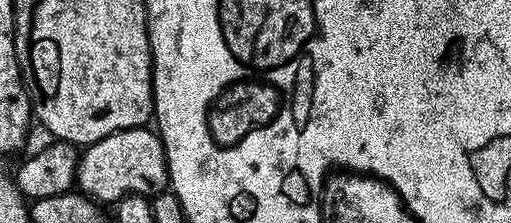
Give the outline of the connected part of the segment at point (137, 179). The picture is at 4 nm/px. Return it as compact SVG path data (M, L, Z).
M152 128L124 129L88 146L77 162L80 192L98 203L116 203L131 193L156 195L170 188L169 168L160 136Z

